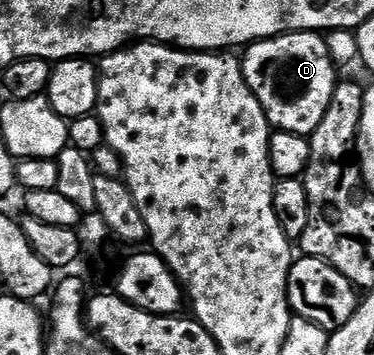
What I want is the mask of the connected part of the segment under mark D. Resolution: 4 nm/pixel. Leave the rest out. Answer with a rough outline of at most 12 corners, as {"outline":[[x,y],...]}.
{"outline":[[326,39],[246,45],[245,82],[272,129],[310,137],[337,83]]}

